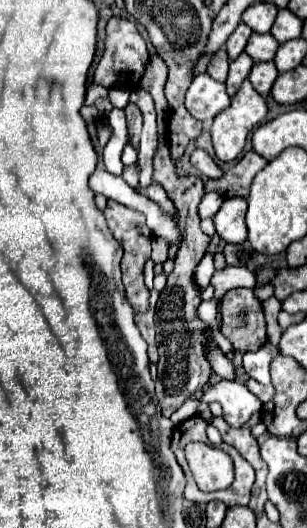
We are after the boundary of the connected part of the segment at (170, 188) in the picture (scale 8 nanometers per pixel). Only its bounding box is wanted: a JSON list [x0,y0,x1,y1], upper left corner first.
[141,52,211,416]

